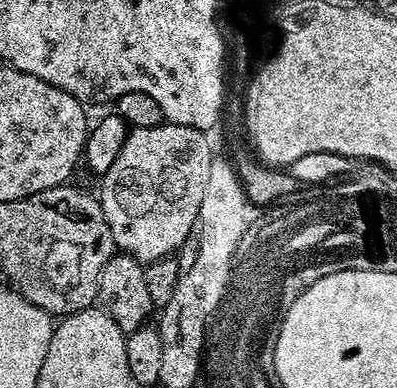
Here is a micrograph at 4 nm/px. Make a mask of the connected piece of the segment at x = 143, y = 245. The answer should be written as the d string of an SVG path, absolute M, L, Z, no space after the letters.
M165 122L155 128L134 126L126 133L119 156L115 156L111 168L107 168L100 179L99 193L103 216L107 216L114 247L120 253L129 254L141 263L148 264L180 251L200 214L207 176L210 175L211 164L215 159L215 152L209 147L209 137L204 130L177 126L173 122Z

